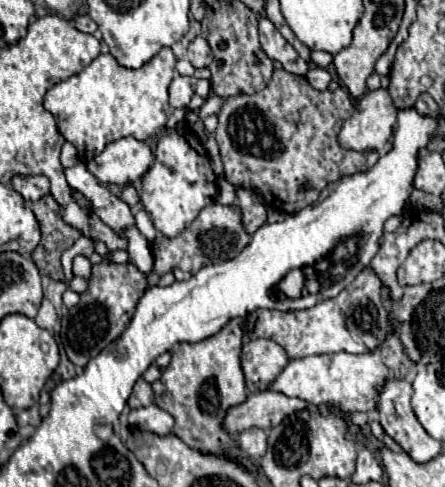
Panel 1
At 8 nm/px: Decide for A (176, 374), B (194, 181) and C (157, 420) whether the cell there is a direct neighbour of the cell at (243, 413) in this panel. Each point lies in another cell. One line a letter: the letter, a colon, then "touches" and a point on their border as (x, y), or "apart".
A: touches (227, 412)
B: apart
C: apart

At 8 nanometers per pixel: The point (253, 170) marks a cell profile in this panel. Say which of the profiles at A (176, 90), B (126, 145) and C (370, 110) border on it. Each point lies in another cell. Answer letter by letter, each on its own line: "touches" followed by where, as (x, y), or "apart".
A: apart
B: apart
C: touches (340, 130)

